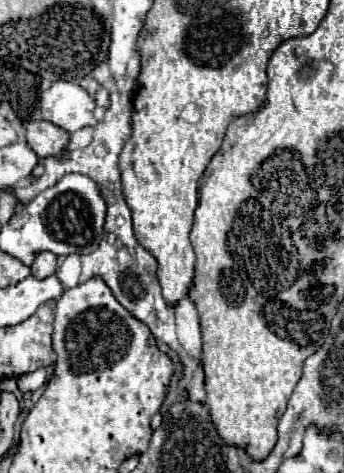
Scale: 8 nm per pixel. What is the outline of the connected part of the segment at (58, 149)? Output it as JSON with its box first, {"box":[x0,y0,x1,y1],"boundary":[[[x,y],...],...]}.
{"box":[22,118,68,158],"boundary":[[[36,118],[22,122],[22,126],[24,126],[28,146],[40,158],[58,156],[64,152],[66,144],[68,144],[68,132],[66,130],[50,124],[48,120],[36,120]]]}

